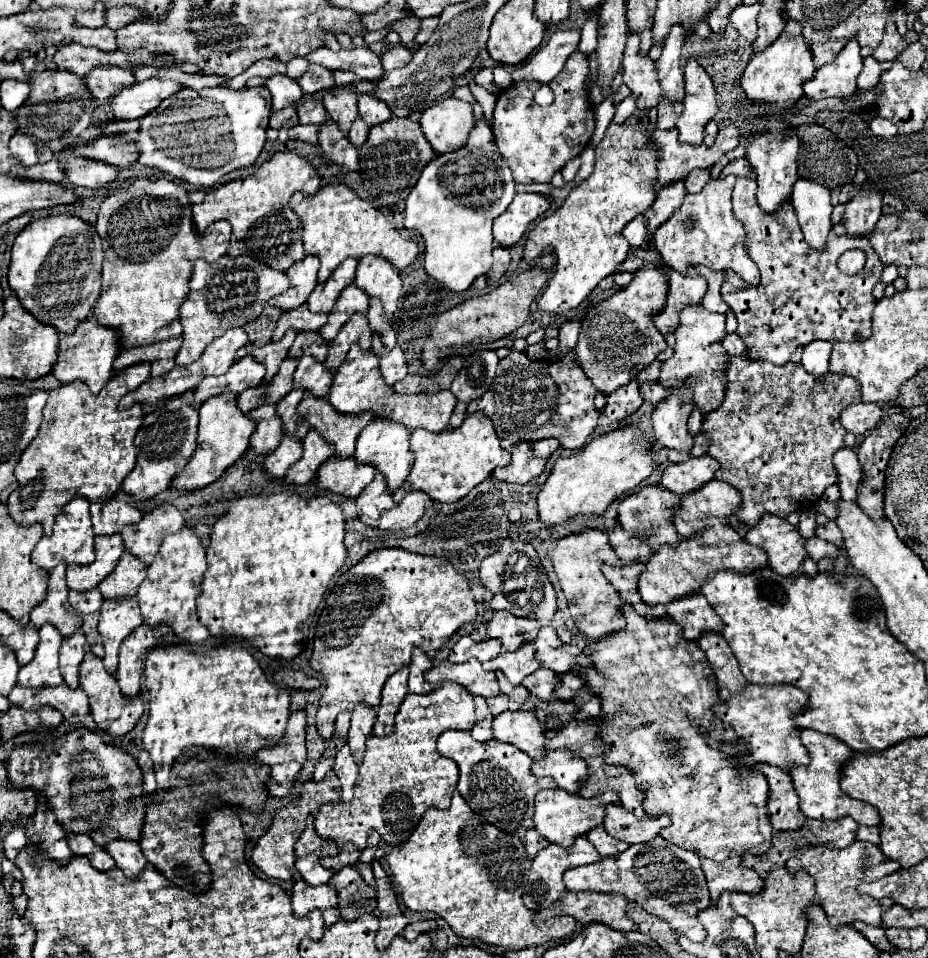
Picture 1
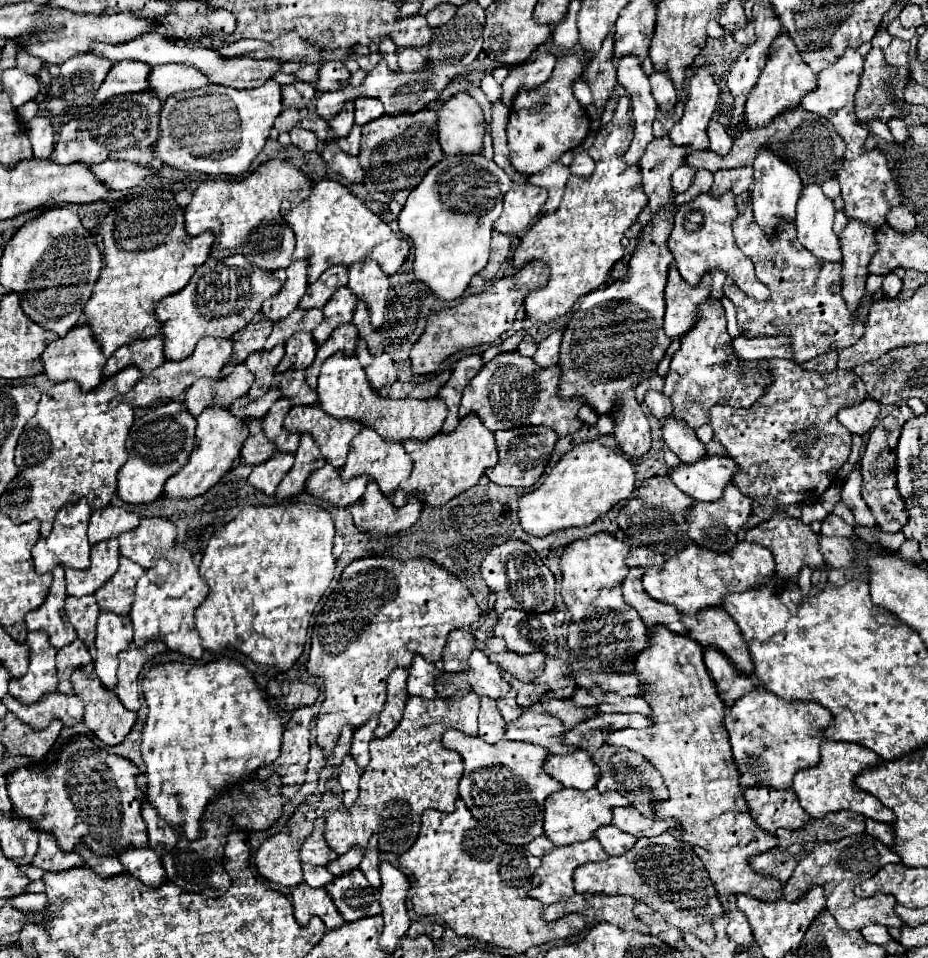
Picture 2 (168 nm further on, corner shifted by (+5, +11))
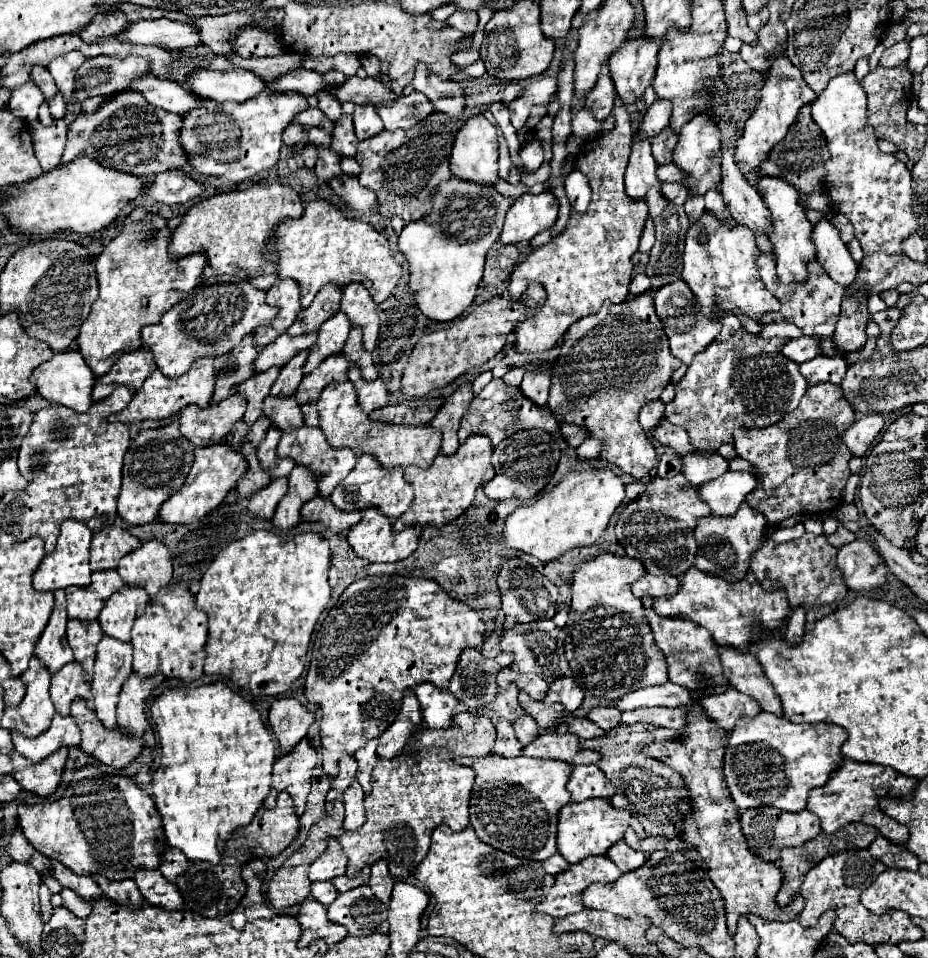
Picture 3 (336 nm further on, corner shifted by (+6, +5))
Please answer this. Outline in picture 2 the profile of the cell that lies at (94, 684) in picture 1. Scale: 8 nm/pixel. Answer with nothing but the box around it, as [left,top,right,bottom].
[71,670,137,746]

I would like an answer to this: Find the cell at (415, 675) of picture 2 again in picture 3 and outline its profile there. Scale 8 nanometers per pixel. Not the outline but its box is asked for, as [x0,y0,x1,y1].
[414,684,466,728]

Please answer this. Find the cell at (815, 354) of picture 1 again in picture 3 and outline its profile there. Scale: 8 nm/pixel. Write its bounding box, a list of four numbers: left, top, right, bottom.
[800,356,848,384]

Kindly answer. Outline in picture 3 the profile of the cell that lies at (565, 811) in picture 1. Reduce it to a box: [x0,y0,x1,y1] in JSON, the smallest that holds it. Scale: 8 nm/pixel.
[558,798,644,862]

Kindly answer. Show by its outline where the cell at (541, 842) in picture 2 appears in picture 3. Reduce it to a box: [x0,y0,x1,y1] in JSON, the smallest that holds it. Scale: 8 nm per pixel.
[542,852,570,876]

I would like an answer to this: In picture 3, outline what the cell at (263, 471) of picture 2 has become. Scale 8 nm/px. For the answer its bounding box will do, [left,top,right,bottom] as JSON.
[248,478,288,520]

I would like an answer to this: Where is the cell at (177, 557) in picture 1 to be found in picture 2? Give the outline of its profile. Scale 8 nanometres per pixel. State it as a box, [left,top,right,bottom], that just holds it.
[131,548,209,660]

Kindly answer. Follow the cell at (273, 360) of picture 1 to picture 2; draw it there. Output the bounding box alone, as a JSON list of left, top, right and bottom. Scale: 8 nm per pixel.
[245,346,285,400]

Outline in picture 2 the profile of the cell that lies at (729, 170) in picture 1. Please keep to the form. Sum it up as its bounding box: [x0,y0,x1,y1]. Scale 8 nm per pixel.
[711,168,753,196]

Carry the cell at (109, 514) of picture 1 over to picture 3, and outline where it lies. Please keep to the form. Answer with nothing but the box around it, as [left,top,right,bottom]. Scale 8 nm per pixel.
[90,526,142,570]

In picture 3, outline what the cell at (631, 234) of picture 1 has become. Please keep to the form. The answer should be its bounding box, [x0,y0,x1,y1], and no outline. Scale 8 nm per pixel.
[640,220,654,252]

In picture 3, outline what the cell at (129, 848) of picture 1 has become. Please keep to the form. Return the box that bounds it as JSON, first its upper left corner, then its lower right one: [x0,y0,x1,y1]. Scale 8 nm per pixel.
[134,868,182,910]

